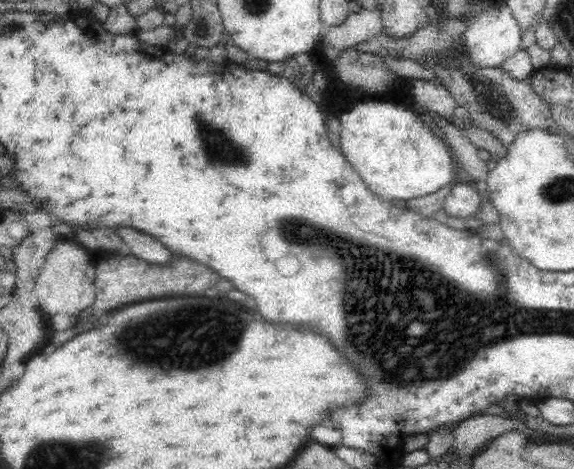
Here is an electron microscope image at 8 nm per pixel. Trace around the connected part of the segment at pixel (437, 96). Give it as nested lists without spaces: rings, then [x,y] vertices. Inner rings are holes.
[[[415,79],[412,82],[414,100],[422,108],[438,112],[445,119],[450,118],[457,107],[450,91],[440,82]]]

